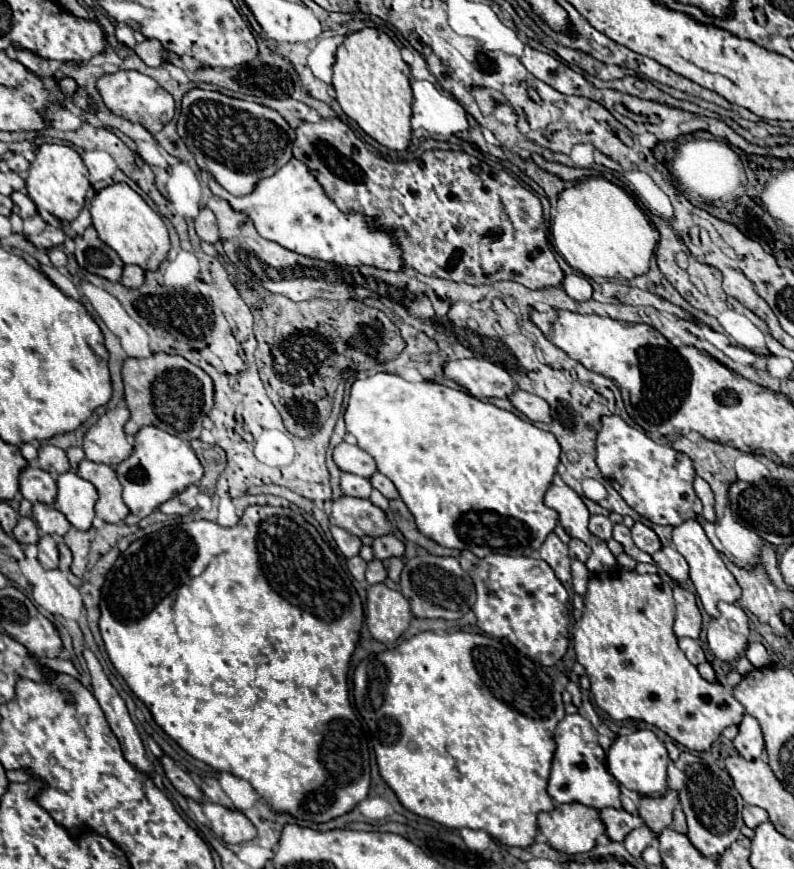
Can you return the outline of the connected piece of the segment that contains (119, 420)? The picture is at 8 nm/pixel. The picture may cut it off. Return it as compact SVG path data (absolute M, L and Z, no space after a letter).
M119 406L107 410L85 434L83 450L91 462L101 462L109 466L117 466L127 460L133 452L123 426L129 420L129 410Z

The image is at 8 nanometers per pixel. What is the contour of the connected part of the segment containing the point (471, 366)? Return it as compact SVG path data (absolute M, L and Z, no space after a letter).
M467 358L445 364L447 378L467 388L471 396L479 398L509 398L515 390L515 380L505 368L483 358Z

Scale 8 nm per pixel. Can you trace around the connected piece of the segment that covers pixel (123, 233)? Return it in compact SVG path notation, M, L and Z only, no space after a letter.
M111 184L99 190L91 202L89 212L99 238L109 244L125 264L137 264L143 270L157 270L169 252L169 234L161 216L127 184Z

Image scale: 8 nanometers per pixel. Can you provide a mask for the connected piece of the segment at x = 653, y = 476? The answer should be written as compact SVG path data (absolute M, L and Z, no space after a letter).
M603 416L601 430L597 434L597 458L595 458L603 478L619 492L619 496L643 518L653 524L679 526L681 522L695 518L703 512L701 500L693 490L695 470L691 460L673 450L647 438L643 430L629 426L621 416Z

